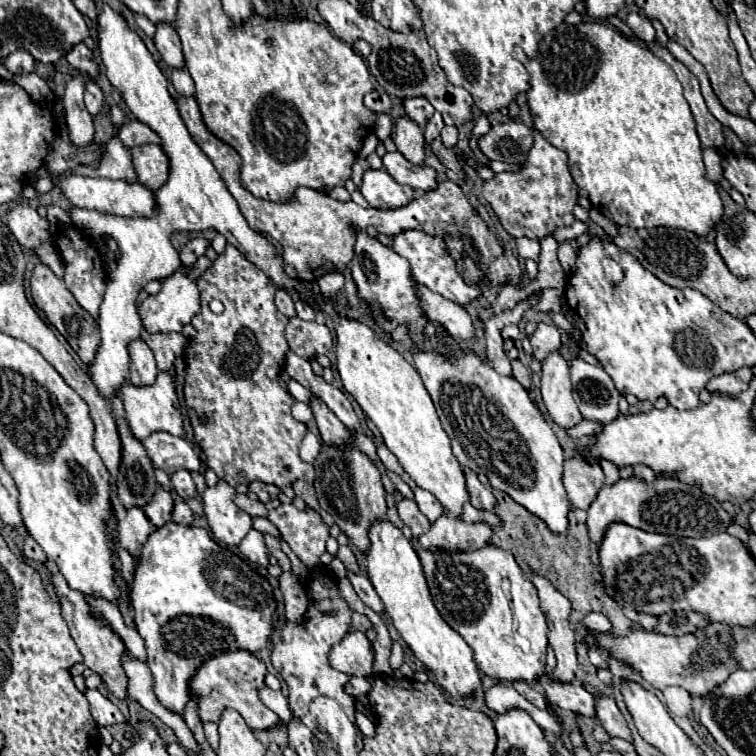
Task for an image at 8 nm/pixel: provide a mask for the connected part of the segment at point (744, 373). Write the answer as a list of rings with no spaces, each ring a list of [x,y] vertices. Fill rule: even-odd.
[[[742,367],[740,371],[734,371],[734,373],[724,373],[720,377],[712,377],[708,383],[706,383],[706,389],[710,393],[726,393],[726,395],[738,395],[742,393],[744,389],[748,389],[748,383],[752,379],[752,369],[748,367]]]

